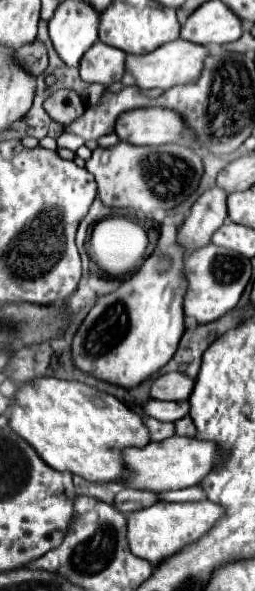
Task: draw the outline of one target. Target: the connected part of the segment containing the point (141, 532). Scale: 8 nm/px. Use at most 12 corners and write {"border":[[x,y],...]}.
{"border":[[154,503],[128,515],[128,545],[154,567],[198,541],[216,503]]}

